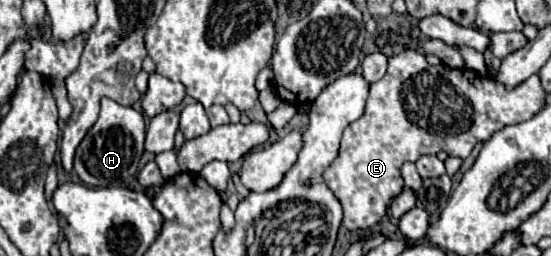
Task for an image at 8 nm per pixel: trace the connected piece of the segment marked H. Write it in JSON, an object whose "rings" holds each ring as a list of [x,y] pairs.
{"rings":[[[104,97],[98,121],[90,127],[90,131],[80,141],[74,153],[74,171],[78,173],[82,183],[90,187],[110,187],[130,183],[138,173],[140,157],[144,153],[144,133],[146,125],[142,113]]]}

